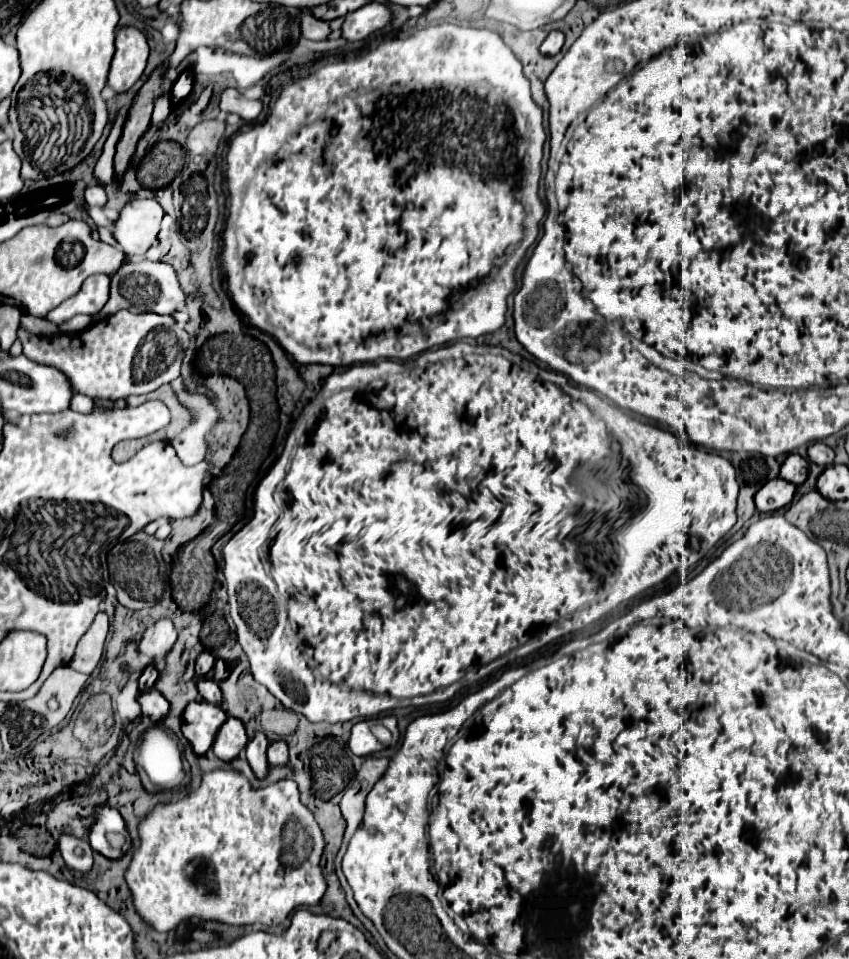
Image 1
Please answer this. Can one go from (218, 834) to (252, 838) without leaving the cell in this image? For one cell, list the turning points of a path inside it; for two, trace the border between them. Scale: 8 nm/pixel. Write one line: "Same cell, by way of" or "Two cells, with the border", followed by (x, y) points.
Same cell, by way of (221, 828)

